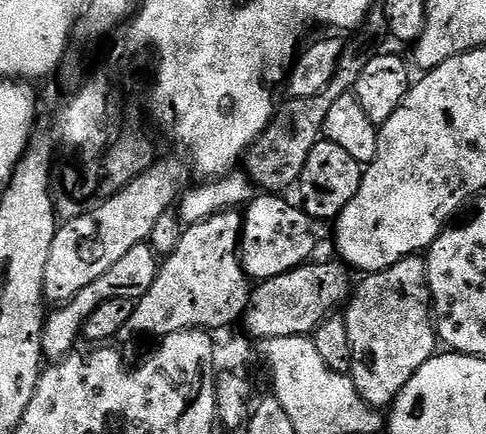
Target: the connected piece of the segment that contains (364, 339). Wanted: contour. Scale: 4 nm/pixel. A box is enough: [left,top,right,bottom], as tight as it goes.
[343,254,439,408]

